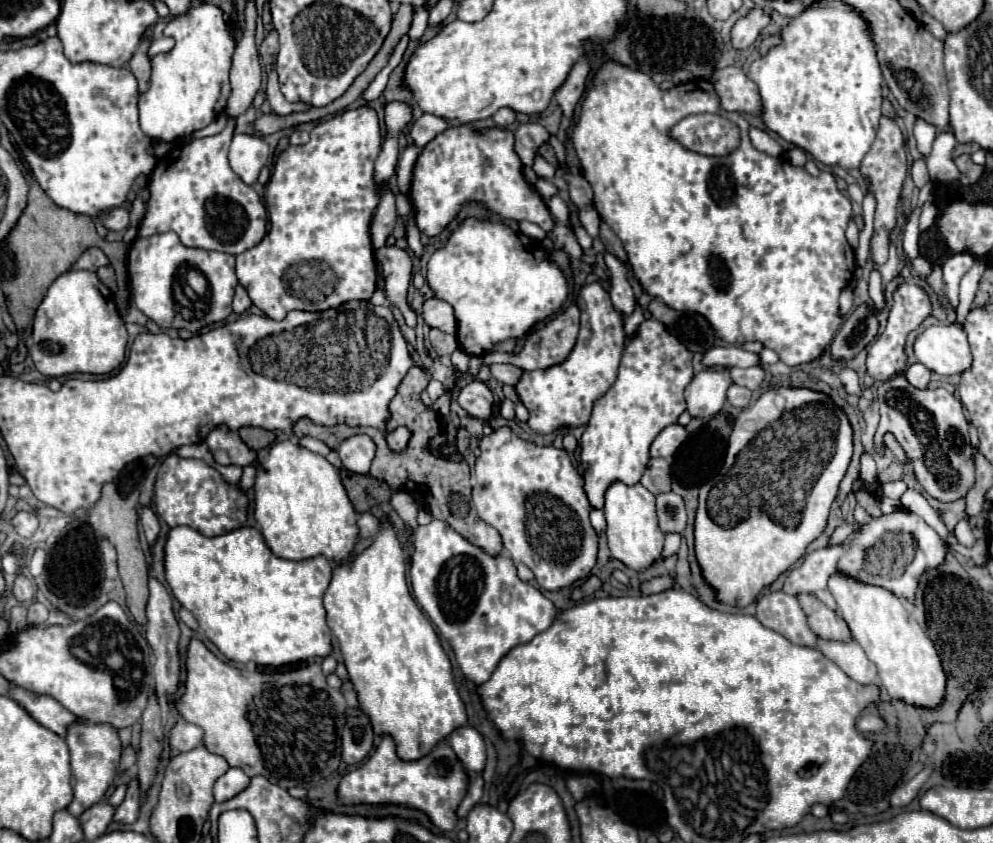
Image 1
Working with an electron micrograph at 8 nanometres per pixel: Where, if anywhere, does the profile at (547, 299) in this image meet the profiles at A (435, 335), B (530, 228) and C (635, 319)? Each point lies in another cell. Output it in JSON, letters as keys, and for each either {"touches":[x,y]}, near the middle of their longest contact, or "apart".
{"A":{"touches":[457,342]},"B":{"touches":[529,237]},"C":"apart"}

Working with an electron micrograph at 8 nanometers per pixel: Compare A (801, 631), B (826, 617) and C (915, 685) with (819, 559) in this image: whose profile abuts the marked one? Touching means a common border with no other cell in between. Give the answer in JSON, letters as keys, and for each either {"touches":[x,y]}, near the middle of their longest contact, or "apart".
{"A":{"touches":[788,593]},"B":{"touches":[818,598]},"C":{"touches":[857,581]}}

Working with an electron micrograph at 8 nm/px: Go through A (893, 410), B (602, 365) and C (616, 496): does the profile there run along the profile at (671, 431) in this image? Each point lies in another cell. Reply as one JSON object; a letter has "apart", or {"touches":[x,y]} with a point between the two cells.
{"A":"apart","B":"apart","C":"apart"}

